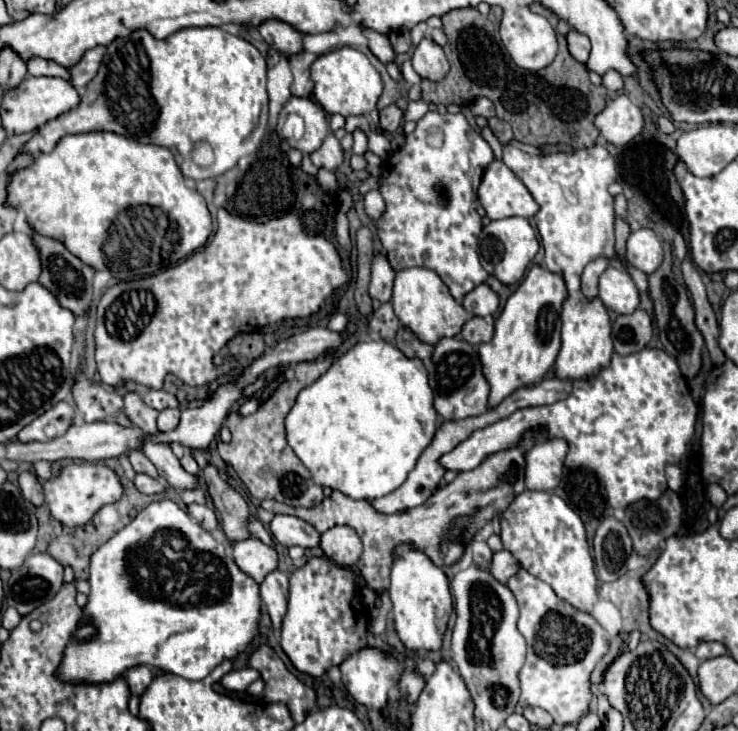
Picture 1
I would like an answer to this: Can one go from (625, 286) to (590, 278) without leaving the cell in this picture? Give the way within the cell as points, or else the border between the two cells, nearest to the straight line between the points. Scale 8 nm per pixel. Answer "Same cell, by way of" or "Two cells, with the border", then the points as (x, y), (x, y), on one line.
Two cells, with the border (598, 296), (599, 277), (601, 276), (601, 273), (603, 273), (603, 271), (607, 269), (607, 267), (610, 267), (614, 264)

